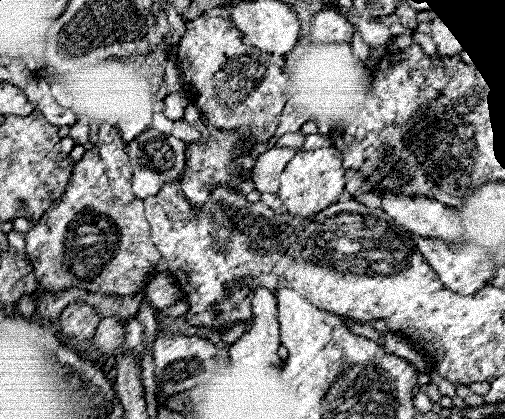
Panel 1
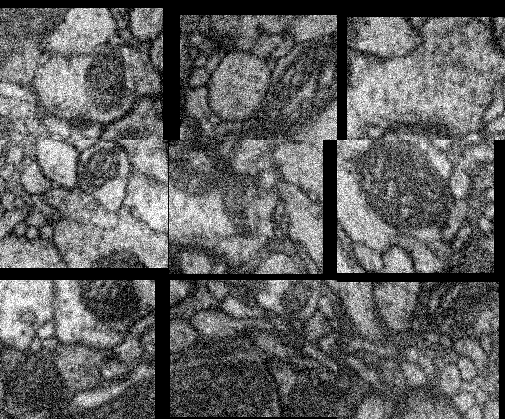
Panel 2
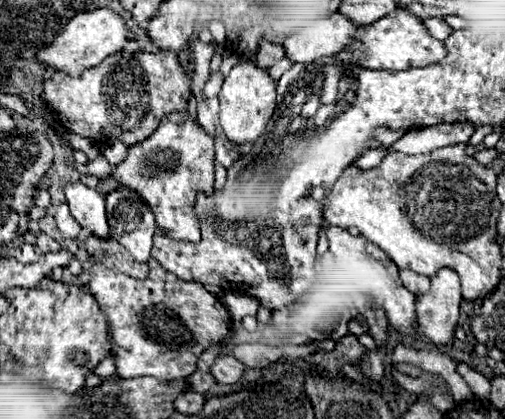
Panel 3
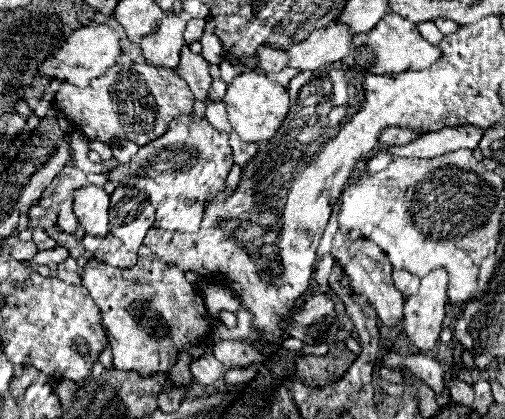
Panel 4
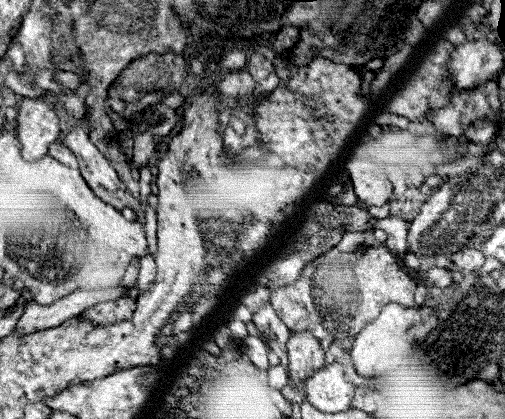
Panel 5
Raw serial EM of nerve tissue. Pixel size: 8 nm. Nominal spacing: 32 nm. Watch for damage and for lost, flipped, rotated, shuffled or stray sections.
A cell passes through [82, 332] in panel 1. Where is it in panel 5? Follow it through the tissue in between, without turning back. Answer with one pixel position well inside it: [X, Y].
[258, 67]

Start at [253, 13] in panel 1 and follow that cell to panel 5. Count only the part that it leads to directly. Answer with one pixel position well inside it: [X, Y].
[380, 348]

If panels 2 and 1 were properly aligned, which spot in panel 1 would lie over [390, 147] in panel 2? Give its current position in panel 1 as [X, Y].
[378, 376]

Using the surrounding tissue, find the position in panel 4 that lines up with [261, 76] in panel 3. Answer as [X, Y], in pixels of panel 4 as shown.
[268, 82]

